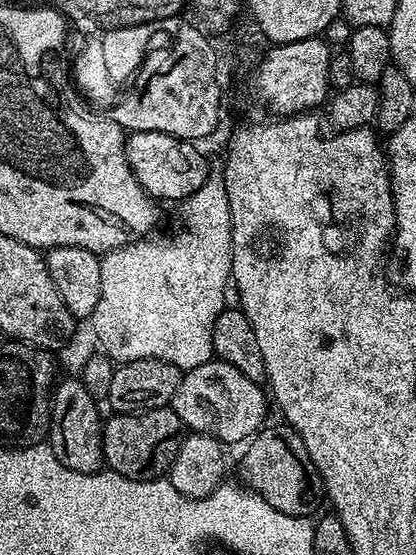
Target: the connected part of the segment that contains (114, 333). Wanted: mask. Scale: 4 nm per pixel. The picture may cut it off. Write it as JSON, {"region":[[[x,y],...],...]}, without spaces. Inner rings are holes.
{"region":[[[209,169],[206,184],[179,203],[178,210],[181,234],[176,242],[180,246],[163,246],[155,242],[155,237],[149,236],[129,241],[100,259],[102,296],[98,300],[98,308],[94,308],[90,325],[100,341],[99,349],[113,363],[157,358],[187,372],[213,361],[214,320],[226,308],[224,293],[227,290],[229,293],[232,273],[232,217],[223,169]]]}

